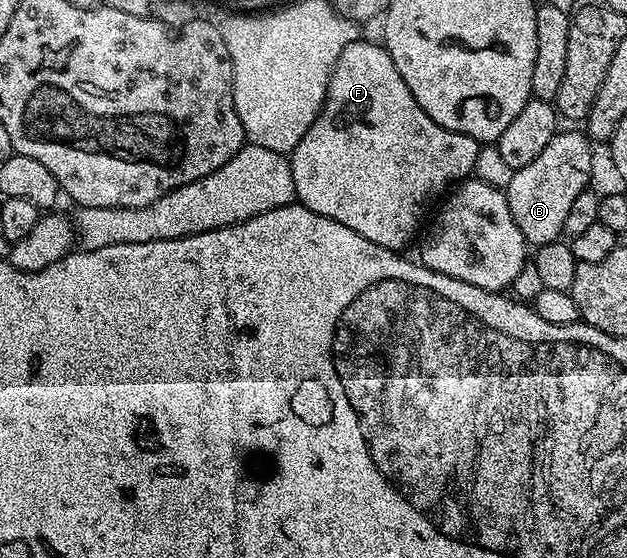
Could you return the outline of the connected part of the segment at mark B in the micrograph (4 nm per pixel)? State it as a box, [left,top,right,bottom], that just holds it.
[505,132,593,247]

